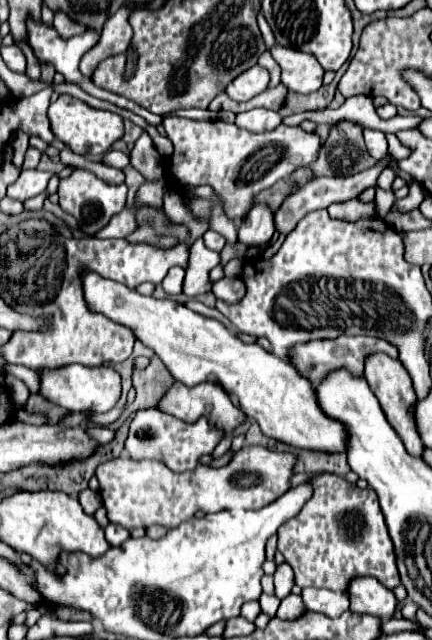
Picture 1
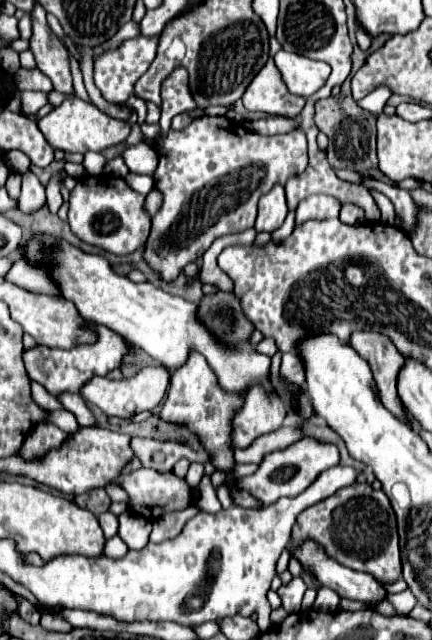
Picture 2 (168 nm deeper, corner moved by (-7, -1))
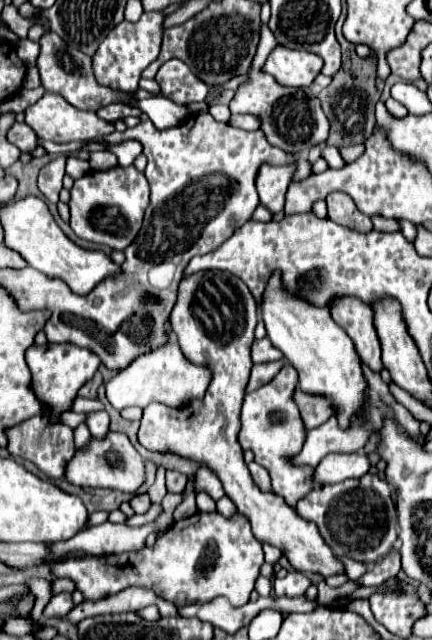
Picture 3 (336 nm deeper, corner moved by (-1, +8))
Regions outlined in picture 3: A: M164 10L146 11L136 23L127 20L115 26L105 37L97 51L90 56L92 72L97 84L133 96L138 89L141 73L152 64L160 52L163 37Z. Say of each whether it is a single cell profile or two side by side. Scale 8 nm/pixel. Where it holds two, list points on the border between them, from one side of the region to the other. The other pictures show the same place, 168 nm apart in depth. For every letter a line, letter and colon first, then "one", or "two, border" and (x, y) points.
A: one

